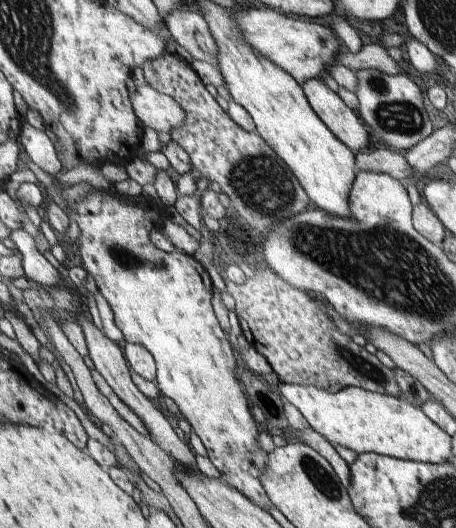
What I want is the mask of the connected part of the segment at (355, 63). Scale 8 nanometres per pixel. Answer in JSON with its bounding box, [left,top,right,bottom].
[338,43,401,76]

